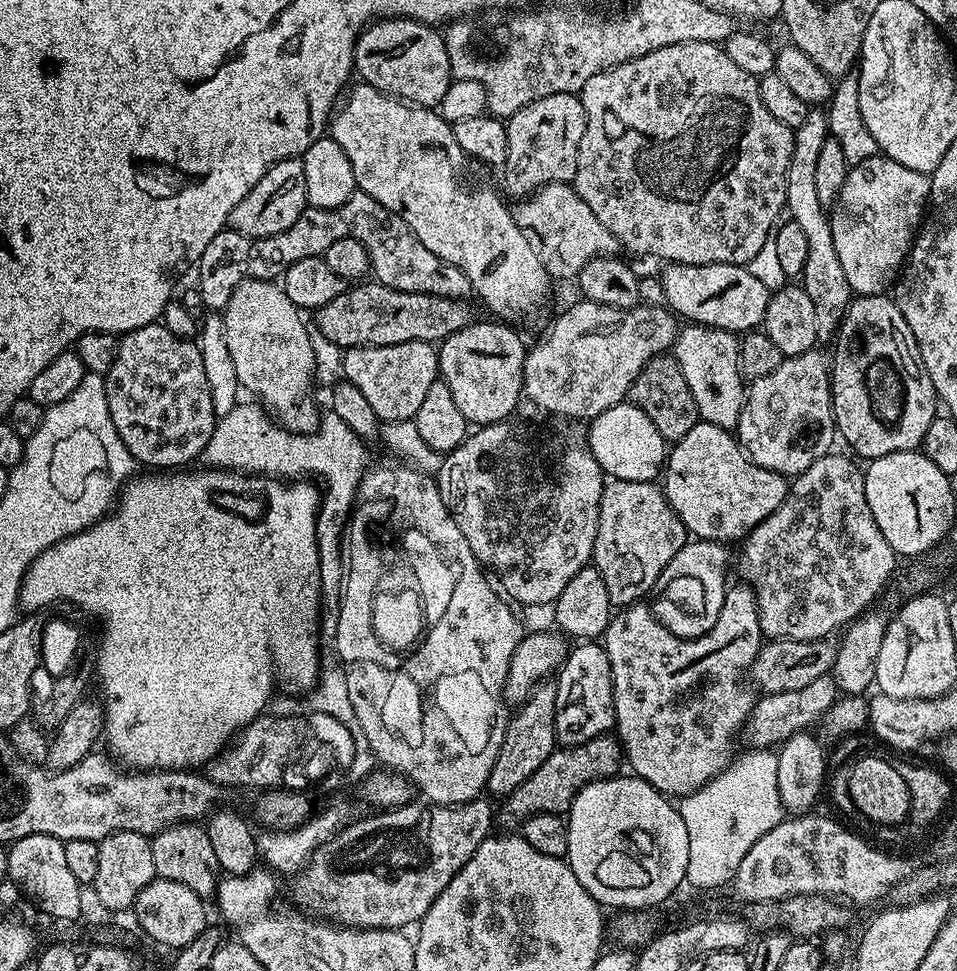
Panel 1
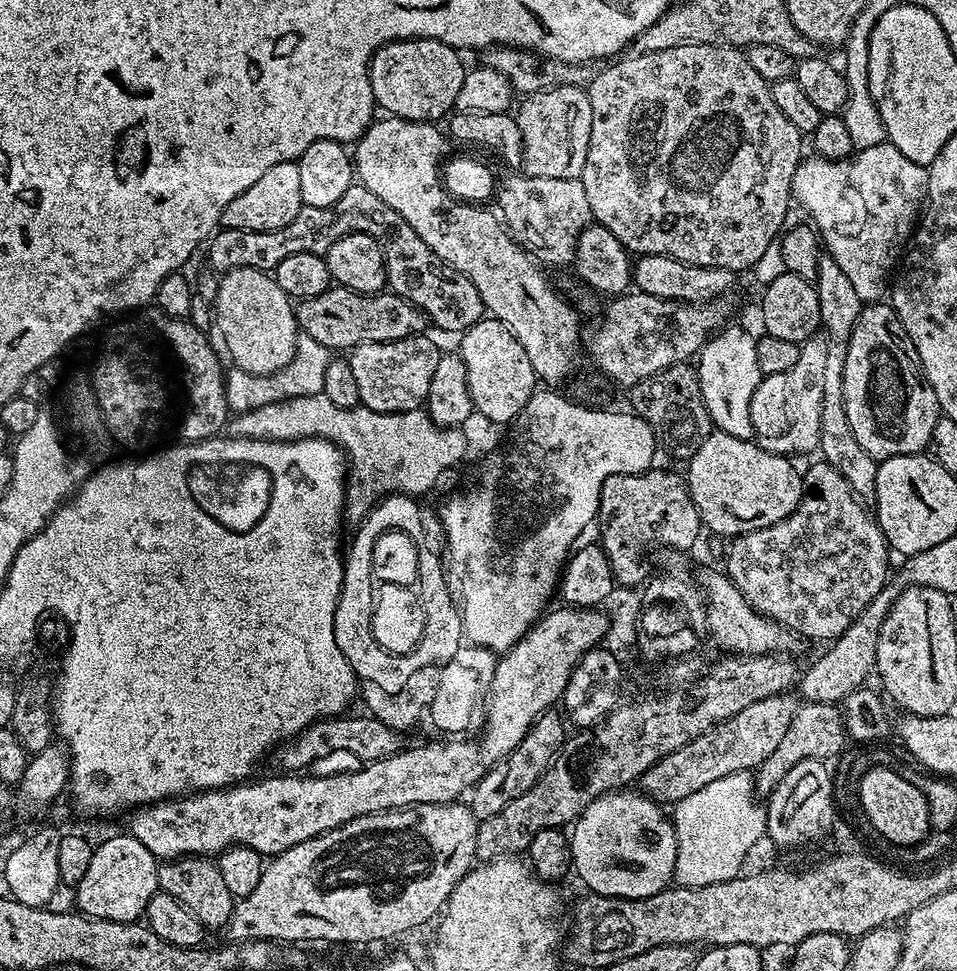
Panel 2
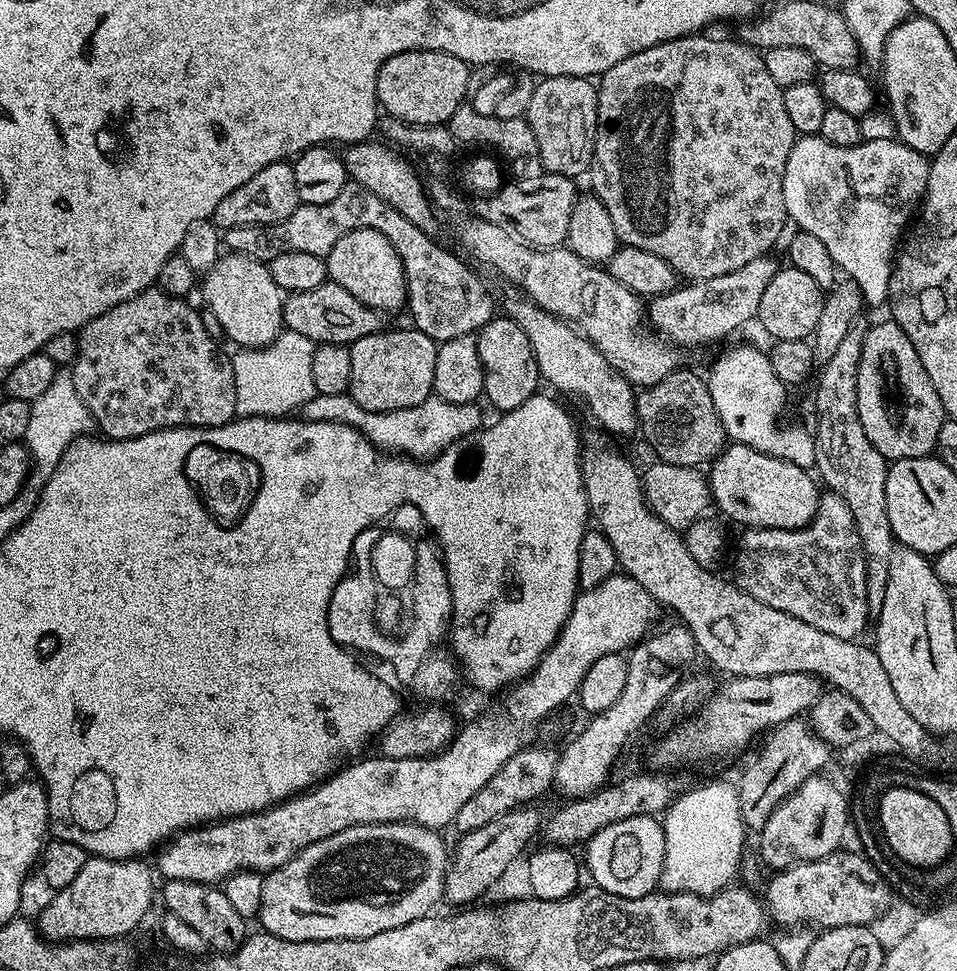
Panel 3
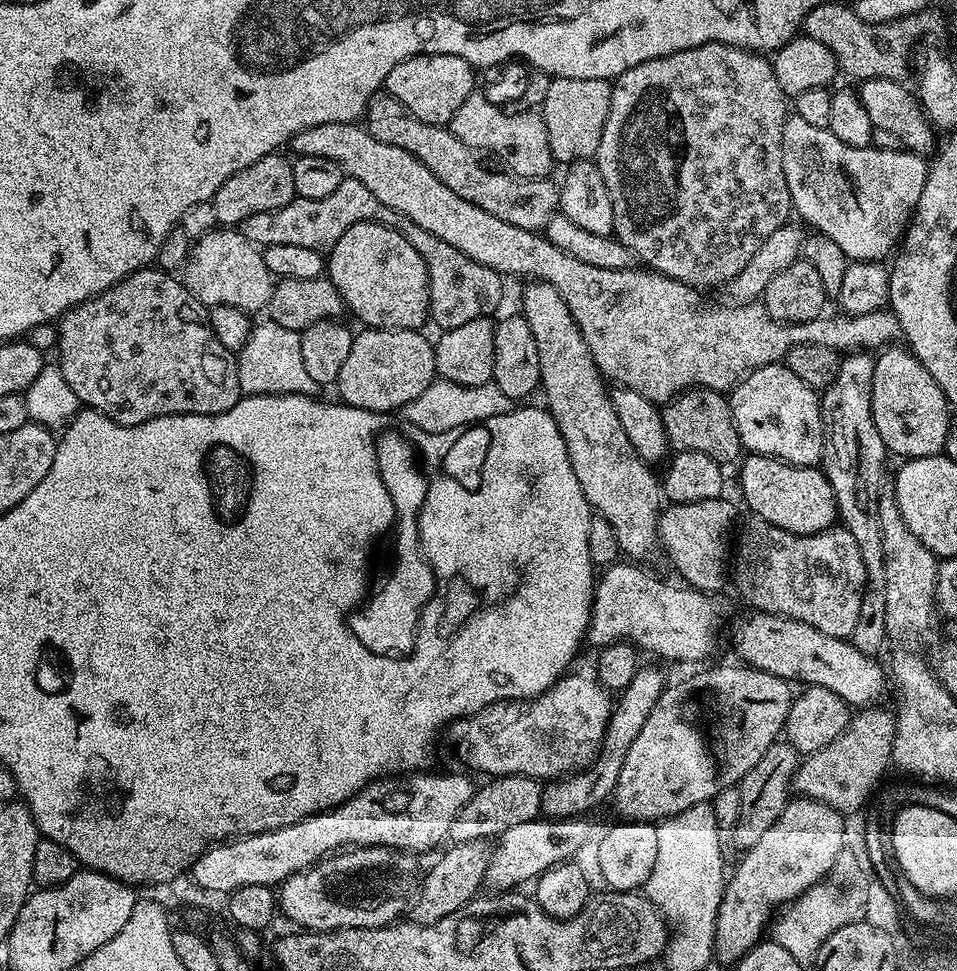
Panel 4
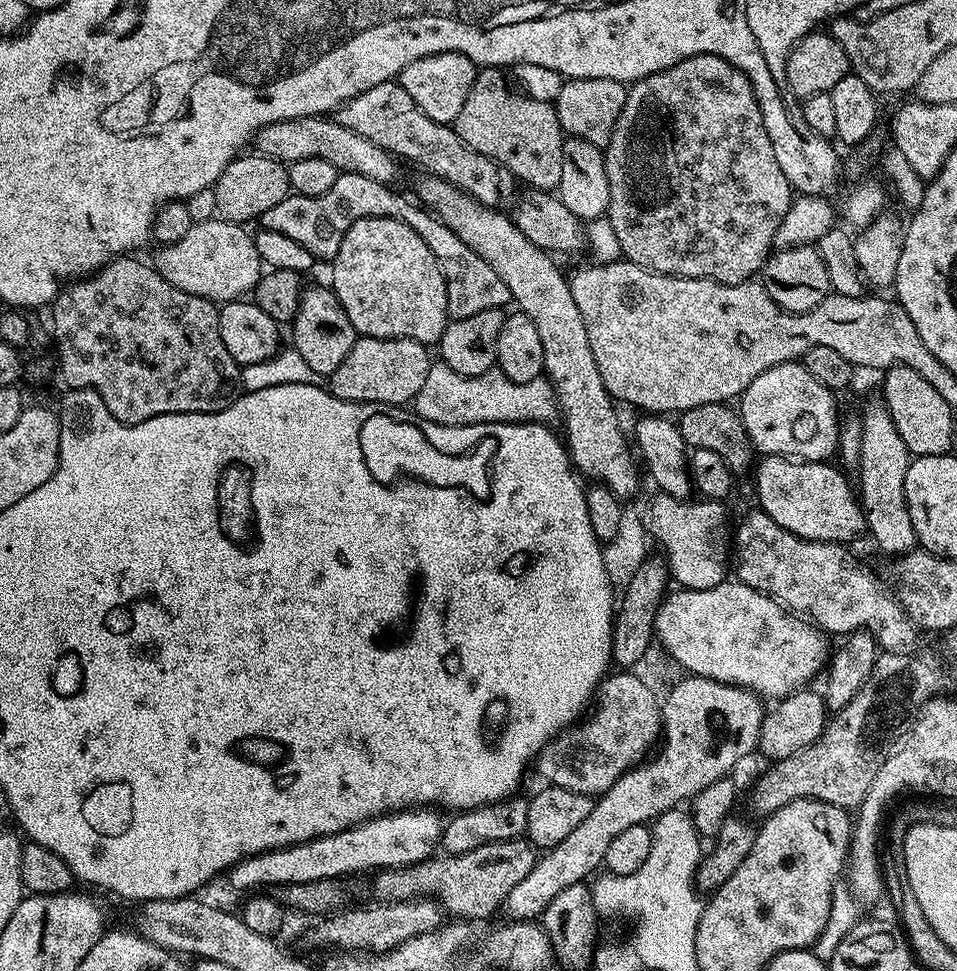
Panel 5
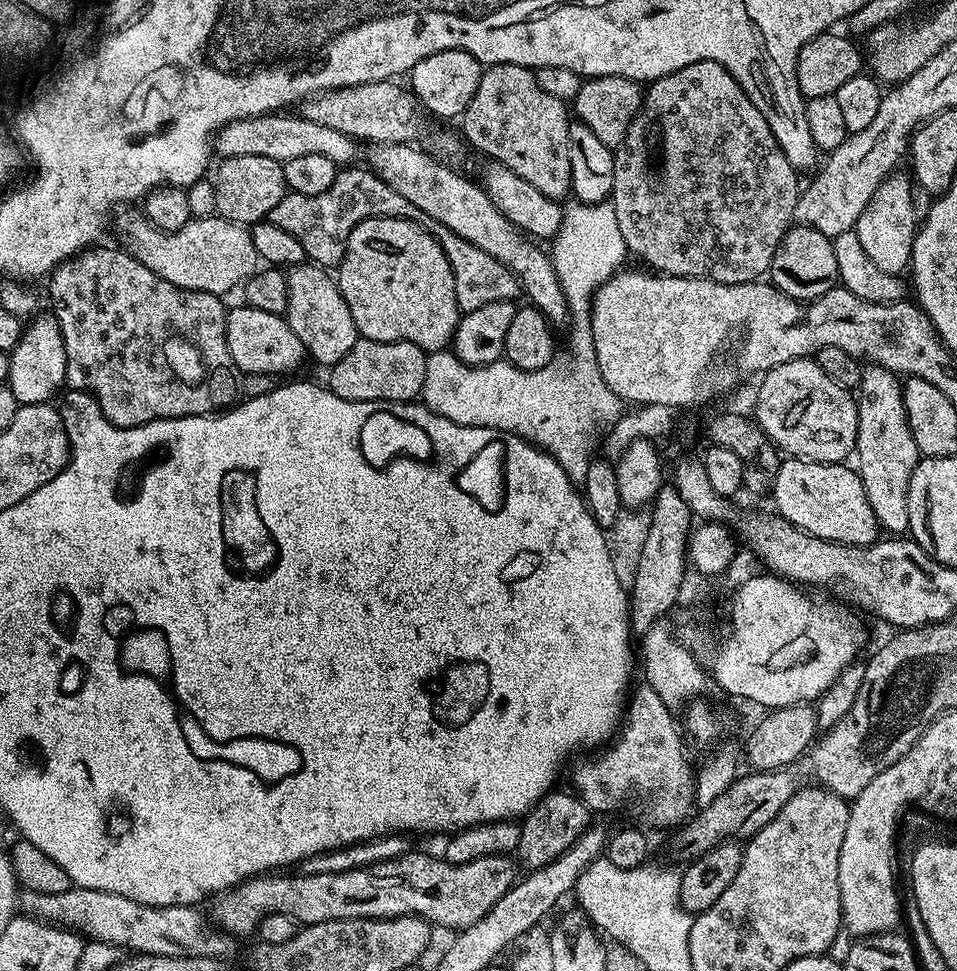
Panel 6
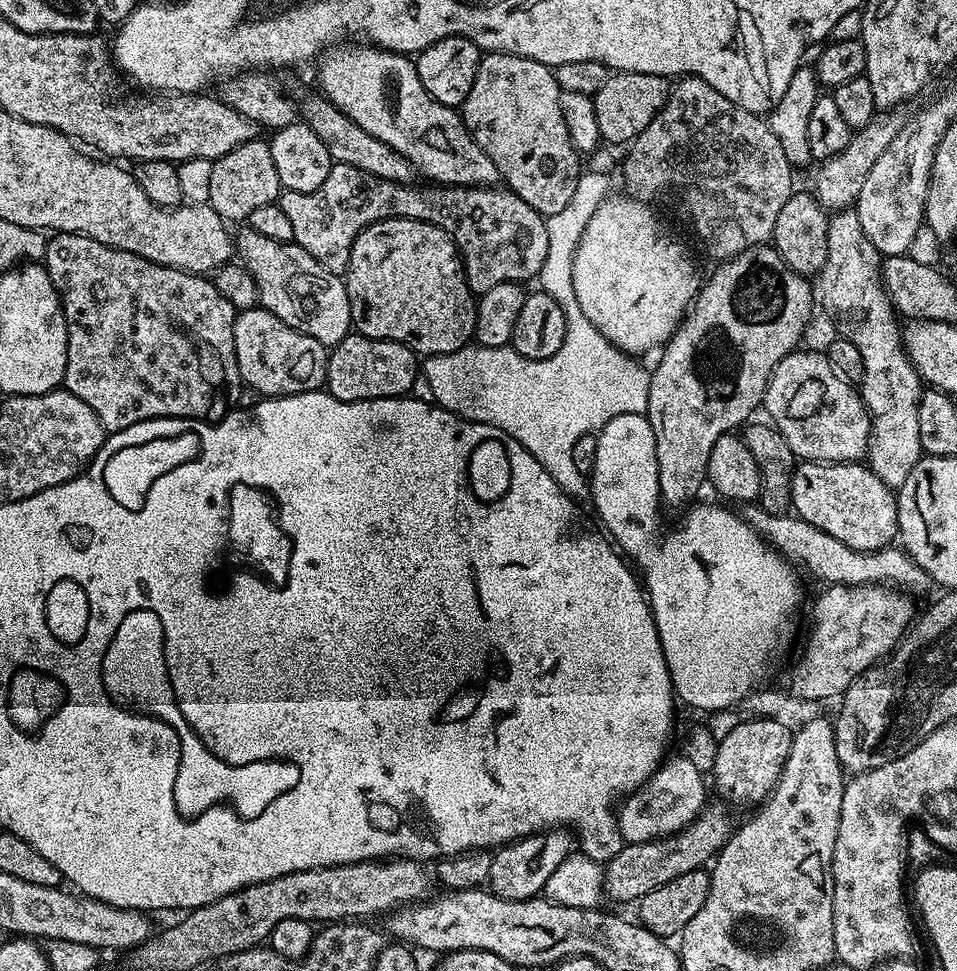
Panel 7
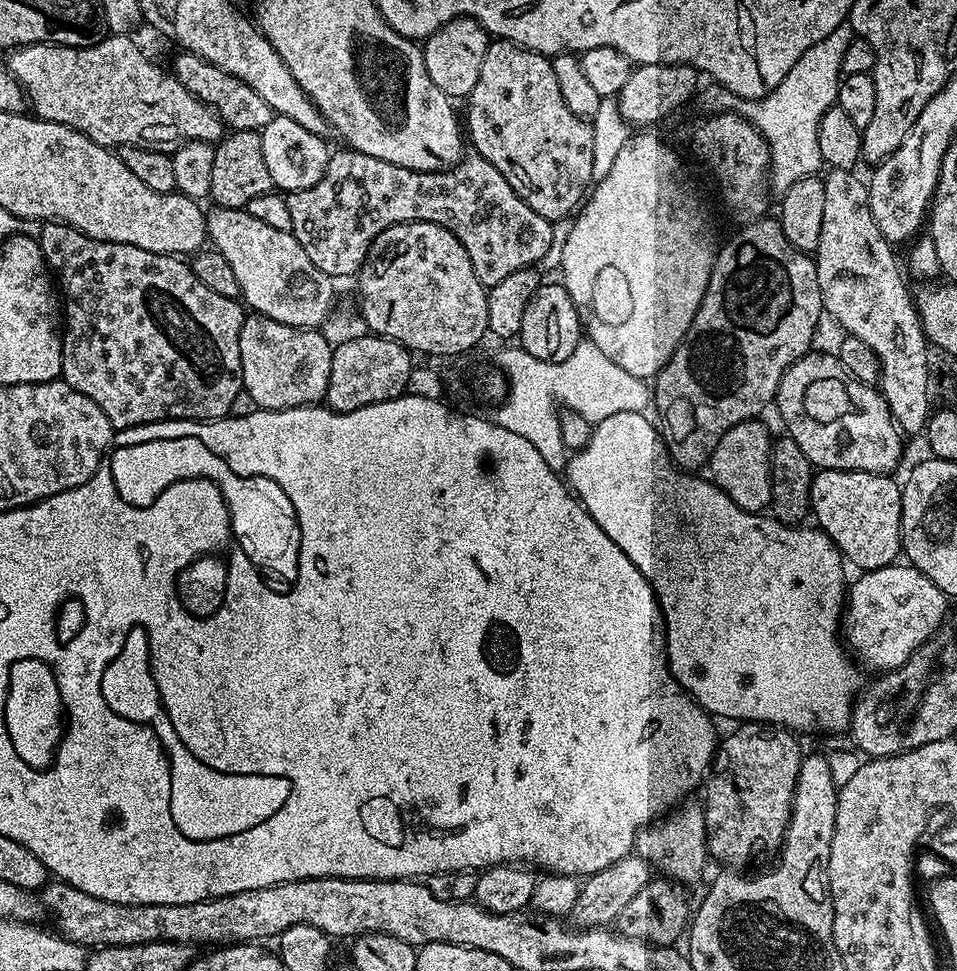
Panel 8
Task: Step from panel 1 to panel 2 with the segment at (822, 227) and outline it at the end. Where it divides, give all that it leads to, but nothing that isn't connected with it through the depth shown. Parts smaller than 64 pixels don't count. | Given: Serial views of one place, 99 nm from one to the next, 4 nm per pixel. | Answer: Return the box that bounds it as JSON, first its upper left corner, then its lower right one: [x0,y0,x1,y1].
[814,255,878,502]

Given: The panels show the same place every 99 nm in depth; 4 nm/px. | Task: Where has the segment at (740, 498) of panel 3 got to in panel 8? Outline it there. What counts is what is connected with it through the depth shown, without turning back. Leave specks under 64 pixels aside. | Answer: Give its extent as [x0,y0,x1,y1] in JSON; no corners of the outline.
[810,468,902,572]

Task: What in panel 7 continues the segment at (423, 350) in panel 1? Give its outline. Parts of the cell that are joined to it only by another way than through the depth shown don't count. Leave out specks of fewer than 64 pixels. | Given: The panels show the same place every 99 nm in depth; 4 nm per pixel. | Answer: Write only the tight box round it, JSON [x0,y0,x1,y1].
[326,334,418,402]

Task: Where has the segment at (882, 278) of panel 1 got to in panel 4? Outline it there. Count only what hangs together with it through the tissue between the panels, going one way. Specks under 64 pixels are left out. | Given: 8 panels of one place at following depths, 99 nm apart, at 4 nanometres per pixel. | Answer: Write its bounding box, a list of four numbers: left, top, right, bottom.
[782,114,929,262]

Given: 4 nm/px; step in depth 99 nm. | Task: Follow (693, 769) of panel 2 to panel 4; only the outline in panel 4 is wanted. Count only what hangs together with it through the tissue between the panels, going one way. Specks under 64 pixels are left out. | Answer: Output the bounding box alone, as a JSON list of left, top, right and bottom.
[484,816,592,890]

